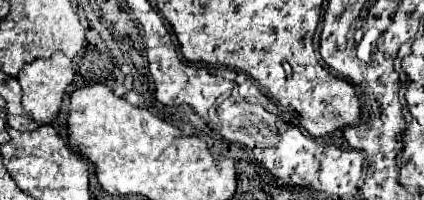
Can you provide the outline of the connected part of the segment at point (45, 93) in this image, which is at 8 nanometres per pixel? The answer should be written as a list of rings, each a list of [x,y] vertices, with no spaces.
[[[56,53],[50,61],[32,61],[26,63],[20,73],[16,75],[16,79],[22,85],[22,105],[26,109],[28,115],[34,117],[34,121],[38,121],[38,125],[42,123],[52,123],[58,117],[58,111],[62,107],[62,99],[66,95],[66,89],[74,83],[74,67],[72,61],[64,55],[64,53]]]

